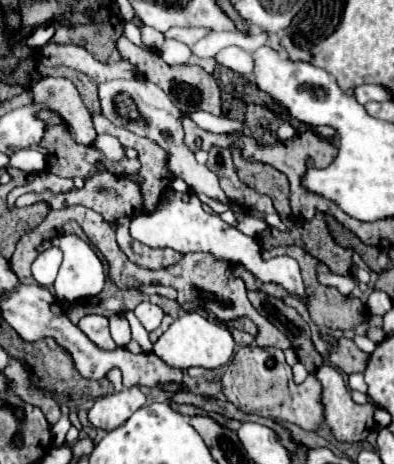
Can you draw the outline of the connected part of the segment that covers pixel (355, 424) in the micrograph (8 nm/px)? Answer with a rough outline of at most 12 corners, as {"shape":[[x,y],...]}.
{"shape":[[323,364],[325,422],[341,442],[365,440],[375,408],[351,400],[335,366]]}

